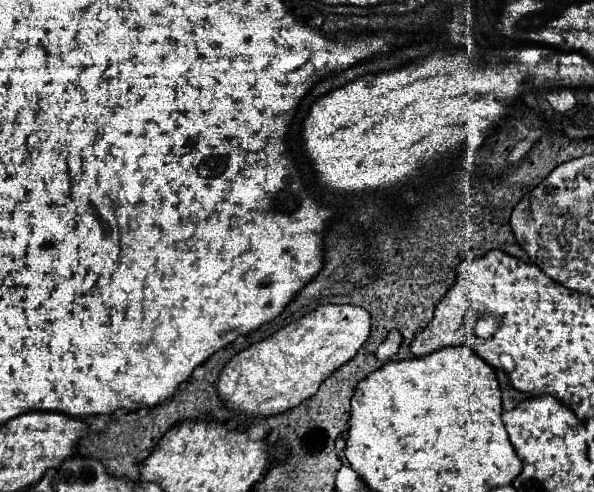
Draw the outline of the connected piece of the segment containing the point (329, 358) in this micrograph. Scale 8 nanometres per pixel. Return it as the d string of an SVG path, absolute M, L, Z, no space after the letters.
M321 305L315 311L303 315L299 321L293 321L279 329L275 335L253 343L249 349L235 355L221 371L217 389L219 395L225 397L227 405L235 411L243 411L247 415L257 417L269 417L283 413L291 407L297 407L305 399L313 397L319 389L319 385L343 363L351 361L355 353L361 349L361 345L369 339L371 333L371 315L363 307L355 305Z

